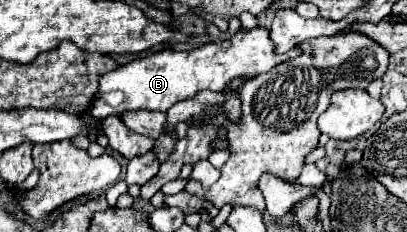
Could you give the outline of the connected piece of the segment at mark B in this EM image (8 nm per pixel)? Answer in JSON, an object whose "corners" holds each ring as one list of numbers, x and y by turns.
{"corners":[[258,26,250,32,236,32,230,40,204,44,200,48,194,48,190,52,176,52,172,48,160,50,156,54,150,54,146,58,134,60,126,66,120,66,114,72,108,72,102,76,98,92,94,94,88,114,94,118,104,116,116,116,128,110,160,110,166,112,170,106,174,106,180,100,196,96,200,90,212,90,220,92,230,80,238,76,258,76,262,72,268,72,276,64,294,58,300,48,292,48,290,52,278,56,274,52,274,44,268,36,268,30]]}

